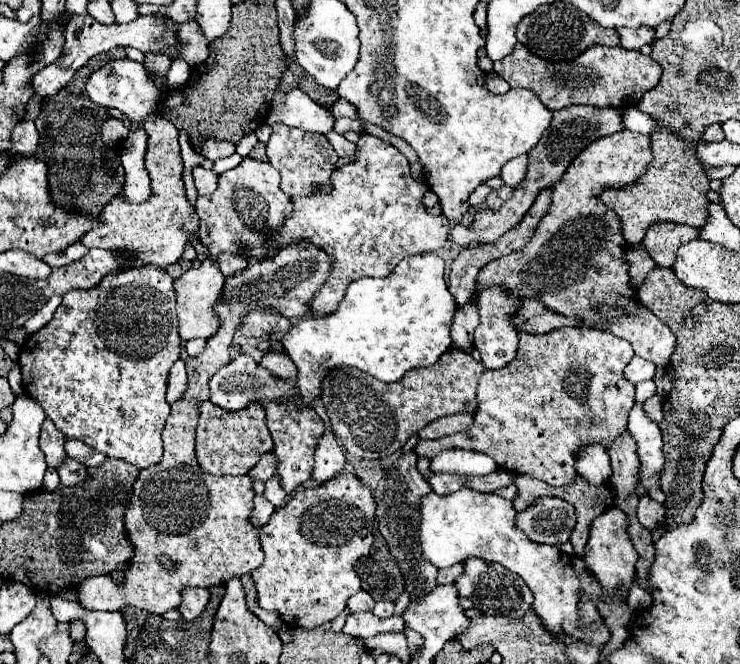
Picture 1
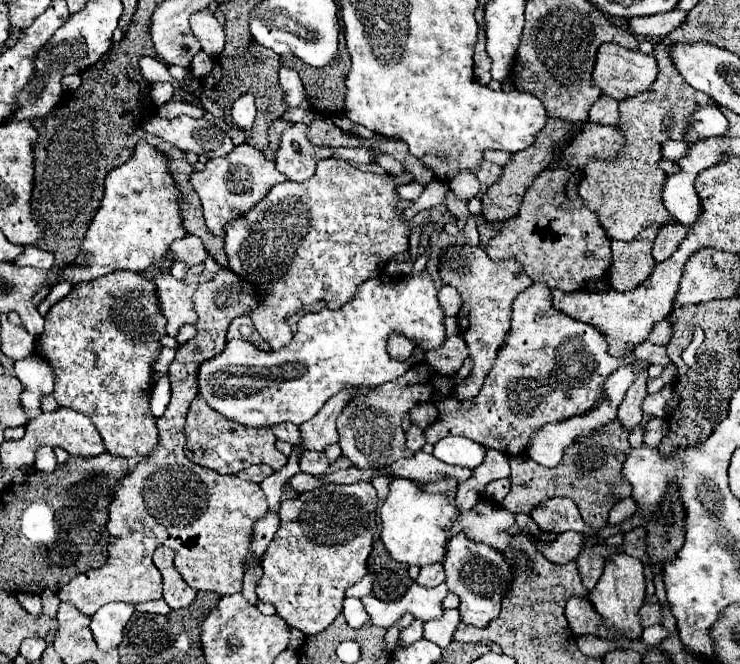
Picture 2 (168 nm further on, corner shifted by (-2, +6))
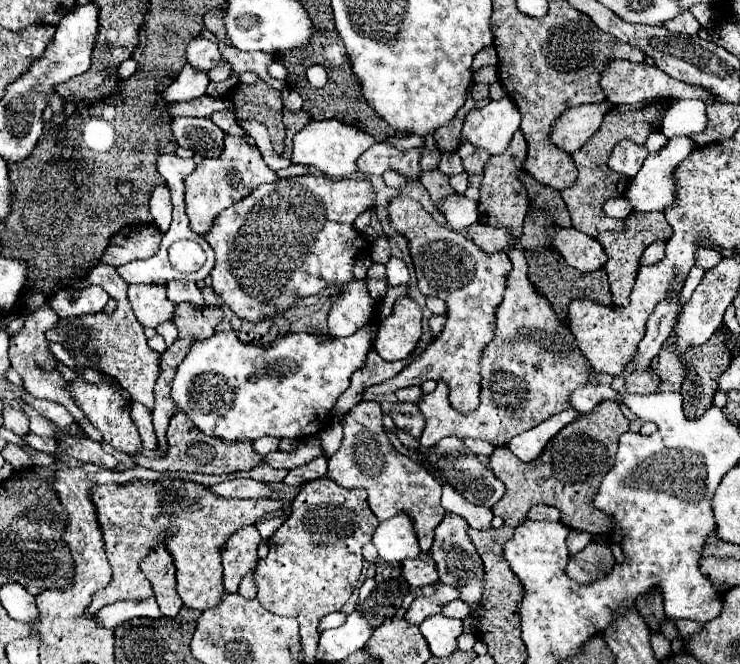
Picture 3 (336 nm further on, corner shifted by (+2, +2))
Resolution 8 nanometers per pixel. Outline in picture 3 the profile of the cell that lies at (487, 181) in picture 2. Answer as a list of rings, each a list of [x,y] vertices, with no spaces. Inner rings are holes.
[[[476,148],[474,150],[474,154],[470,154],[462,164],[464,164],[464,170],[468,172],[468,174],[482,174],[482,170],[484,170],[484,164],[486,164],[486,160],[490,158],[490,154],[486,152],[486,150],[480,150],[480,148]]]

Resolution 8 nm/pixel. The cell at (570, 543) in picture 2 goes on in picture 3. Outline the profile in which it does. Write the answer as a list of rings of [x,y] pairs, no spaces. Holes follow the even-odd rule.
[[[570,530],[568,538],[566,538],[566,544],[568,544],[568,550],[570,554],[576,554],[580,552],[586,544],[590,544],[592,540],[592,534],[590,532],[578,532],[578,530]]]

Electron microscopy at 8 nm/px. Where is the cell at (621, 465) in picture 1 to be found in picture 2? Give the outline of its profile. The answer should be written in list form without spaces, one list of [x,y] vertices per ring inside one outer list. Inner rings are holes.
[[[640,372],[636,382],[630,386],[630,390],[626,392],[624,402],[618,408],[618,420],[622,420],[622,424],[626,424],[626,430],[632,434],[636,426],[642,424],[644,416],[642,416],[642,400],[646,398],[646,372]]]

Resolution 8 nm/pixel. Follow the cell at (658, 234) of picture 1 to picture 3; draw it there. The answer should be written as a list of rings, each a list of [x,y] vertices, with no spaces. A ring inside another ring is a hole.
[[[658,240],[656,244],[650,244],[650,246],[644,250],[644,254],[642,254],[642,258],[640,258],[640,264],[642,264],[642,266],[648,266],[648,264],[660,262],[662,256],[664,256],[664,246],[666,246],[664,240]]]

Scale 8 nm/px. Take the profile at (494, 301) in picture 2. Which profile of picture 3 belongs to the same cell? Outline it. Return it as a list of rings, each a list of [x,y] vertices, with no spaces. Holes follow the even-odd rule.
[[[398,194],[388,204],[388,224],[394,232],[408,240],[414,262],[418,290],[424,296],[438,296],[446,302],[446,324],[438,338],[398,376],[368,388],[362,400],[378,400],[398,388],[422,384],[426,380],[444,380],[448,384],[448,400],[454,410],[468,414],[480,404],[480,356],[484,346],[494,338],[494,312],[506,288],[506,276],[512,268],[504,252],[482,252],[470,238],[456,230],[440,226],[416,200]]]

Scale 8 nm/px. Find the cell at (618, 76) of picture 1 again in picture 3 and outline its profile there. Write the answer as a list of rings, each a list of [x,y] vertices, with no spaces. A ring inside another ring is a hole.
[[[614,60],[606,66],[602,72],[602,88],[606,92],[606,98],[610,104],[636,104],[642,100],[654,100],[654,98],[698,98],[706,104],[716,102],[706,88],[694,88],[692,84],[682,84],[674,78],[670,78],[666,72],[662,72],[658,66],[648,64],[632,64],[626,60]]]

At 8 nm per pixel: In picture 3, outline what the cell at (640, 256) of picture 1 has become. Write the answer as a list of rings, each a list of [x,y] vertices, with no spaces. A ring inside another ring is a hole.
[[[630,212],[630,216],[624,218],[622,232],[602,232],[596,236],[596,240],[602,244],[602,248],[608,256],[604,270],[608,274],[614,306],[630,304],[630,292],[632,292],[632,284],[634,284],[638,268],[640,268],[638,262],[640,262],[644,248],[658,242],[658,240],[668,240],[670,236],[672,236],[672,228],[666,222],[664,212]]]

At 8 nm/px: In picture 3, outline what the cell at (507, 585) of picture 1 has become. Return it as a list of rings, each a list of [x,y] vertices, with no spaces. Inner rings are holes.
[[[446,512],[438,528],[434,530],[434,542],[430,546],[430,554],[436,562],[436,570],[440,576],[440,582],[450,584],[460,590],[460,600],[464,600],[470,606],[470,616],[464,618],[464,632],[474,634],[478,626],[478,612],[472,608],[478,606],[482,598],[482,580],[484,580],[484,570],[482,570],[482,560],[474,548],[474,544],[468,538],[468,524],[462,516],[454,512]]]

